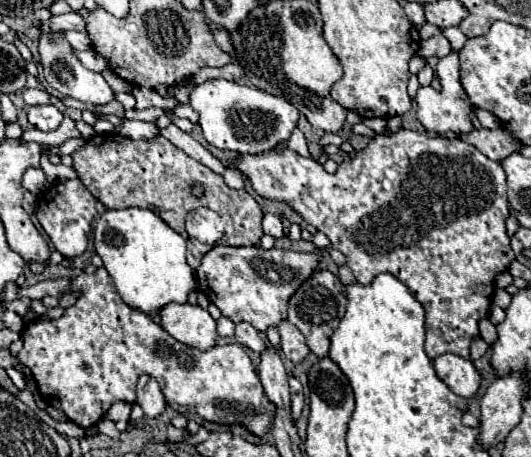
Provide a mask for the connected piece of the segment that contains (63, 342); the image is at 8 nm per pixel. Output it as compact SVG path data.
M100 267L92 275L82 273L76 279L72 279L72 291L80 291L80 299L72 307L68 307L60 319L38 317L26 323L22 331L24 347L18 353L18 359L32 371L32 377L36 379L42 399L50 407L62 411L66 419L80 425L82 429L96 427L104 419L112 403L116 401L134 403L136 401L138 377L140 373L148 373L162 385L166 403L172 405L180 413L192 411L192 413L198 413L202 419L214 421L214 423L240 423L240 425L246 425L258 437L270 431L274 411L267 402L262 383L252 367L248 353L242 349L242 345L238 343L236 345L216 345L212 349L200 351L184 343L178 343L150 315L122 301L122 297L118 295L114 287L114 281L110 279L104 267Z

